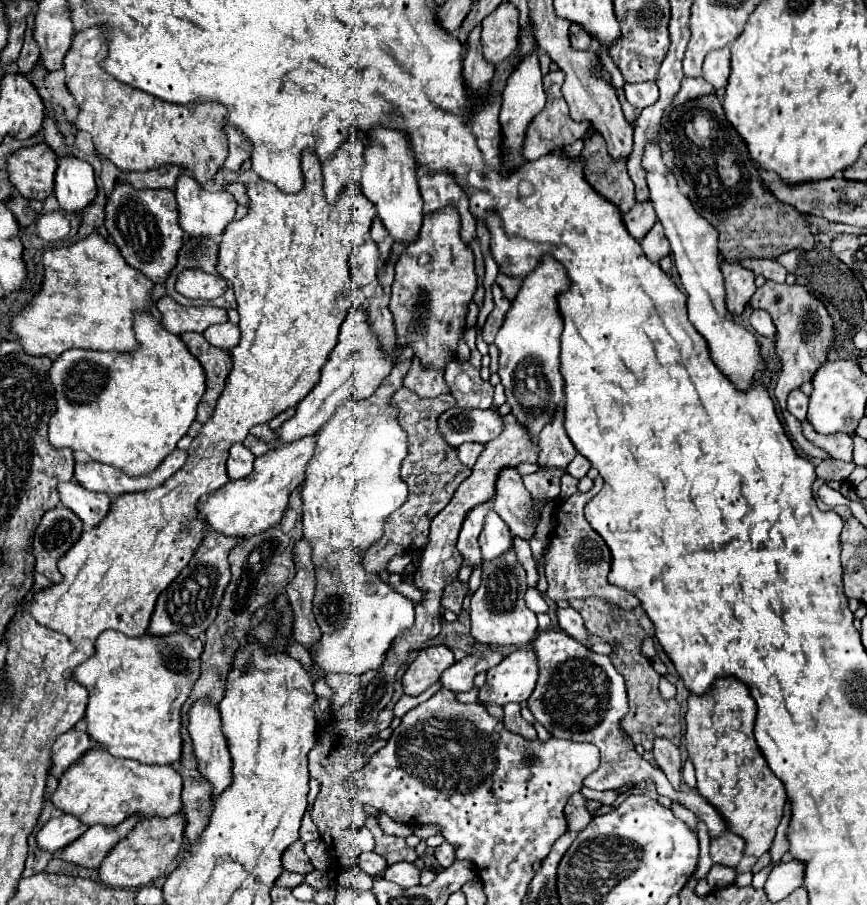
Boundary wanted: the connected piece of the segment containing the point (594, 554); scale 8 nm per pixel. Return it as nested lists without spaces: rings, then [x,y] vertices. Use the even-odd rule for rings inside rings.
[[[594,480],[594,488],[588,492],[576,492],[570,498],[562,500],[554,512],[556,512],[556,528],[554,536],[550,538],[550,548],[544,554],[544,574],[548,580],[548,590],[546,596],[552,598],[554,602],[560,600],[570,600],[570,598],[602,598],[608,604],[620,608],[620,610],[634,610],[640,606],[640,600],[626,590],[612,586],[608,582],[608,572],[612,564],[610,548],[602,540],[594,528],[590,528],[588,520],[584,518],[584,504],[602,488],[602,480]]]

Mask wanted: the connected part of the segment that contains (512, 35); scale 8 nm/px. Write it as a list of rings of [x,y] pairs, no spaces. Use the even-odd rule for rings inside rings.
[[[502,2],[482,20],[484,58],[492,64],[502,62],[518,48],[518,10],[510,2]]]

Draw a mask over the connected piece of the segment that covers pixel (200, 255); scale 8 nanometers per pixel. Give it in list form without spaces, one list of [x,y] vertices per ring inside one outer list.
[[[196,236],[186,238],[180,252],[178,252],[178,264],[166,280],[166,294],[172,296],[182,306],[202,306],[204,300],[190,300],[190,298],[180,296],[178,292],[174,292],[174,282],[176,282],[176,276],[184,268],[200,268],[208,274],[220,276],[216,270],[216,264],[218,264],[218,242],[216,242],[216,238],[212,238],[212,236],[210,238],[196,238]]]

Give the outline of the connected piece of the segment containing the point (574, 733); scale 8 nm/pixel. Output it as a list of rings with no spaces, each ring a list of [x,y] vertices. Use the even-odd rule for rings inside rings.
[[[542,630],[534,640],[534,654],[540,670],[536,688],[528,698],[528,708],[534,714],[534,718],[554,738],[586,740],[600,748],[600,756],[602,756],[600,768],[594,774],[586,776],[584,780],[586,788],[616,790],[652,778],[656,782],[658,794],[682,802],[686,808],[690,808],[696,816],[700,816],[706,822],[710,838],[730,832],[726,820],[722,820],[722,814],[710,802],[706,802],[700,794],[676,792],[660,768],[654,768],[648,760],[636,754],[630,736],[620,726],[620,720],[626,716],[626,708],[628,708],[624,678],[614,670],[608,656],[592,652],[590,648],[582,646],[562,630],[546,630],[546,632]]]

